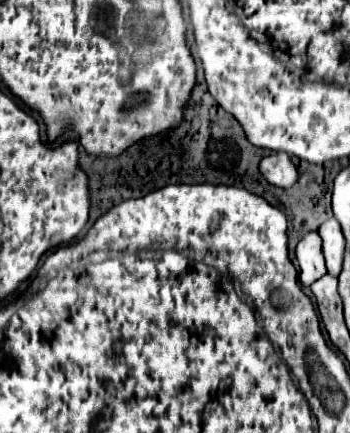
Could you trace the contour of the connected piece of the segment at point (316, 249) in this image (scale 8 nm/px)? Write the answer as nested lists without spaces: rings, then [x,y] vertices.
[[[309,232],[301,238],[295,248],[295,256],[299,262],[299,280],[303,286],[311,286],[317,278],[321,278],[327,268],[321,254],[321,238],[317,232]]]

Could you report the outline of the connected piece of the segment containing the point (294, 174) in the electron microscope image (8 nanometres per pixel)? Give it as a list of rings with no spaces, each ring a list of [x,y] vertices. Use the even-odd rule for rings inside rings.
[[[271,154],[261,160],[261,174],[277,188],[291,188],[299,180],[299,172],[289,154]]]

